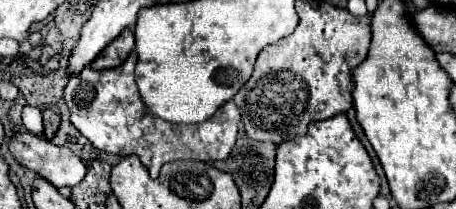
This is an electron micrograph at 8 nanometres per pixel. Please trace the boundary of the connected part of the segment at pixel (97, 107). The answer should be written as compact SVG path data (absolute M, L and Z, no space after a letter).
M137 53L125 59L121 67L95 71L85 67L79 75L71 75L65 85L65 103L71 111L73 127L85 135L97 149L117 155L137 155L141 163L149 169L151 177L159 175L161 165L175 159L195 159L203 163L227 159L237 140L237 125L241 121L239 109L233 101L219 107L219 111L199 125L173 125L161 121L153 115L141 101L133 69L137 63Z

